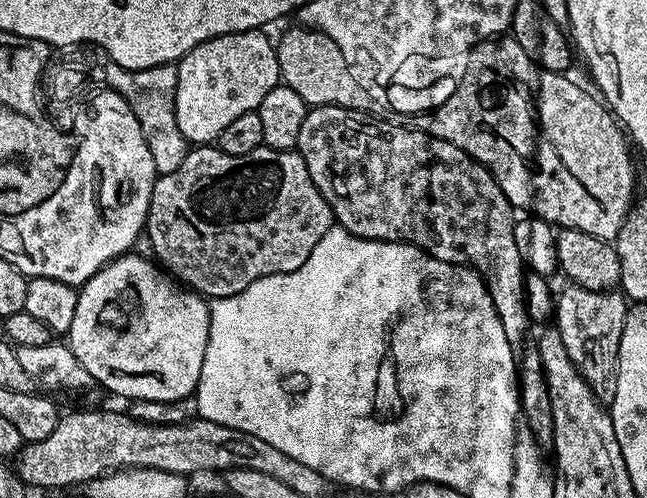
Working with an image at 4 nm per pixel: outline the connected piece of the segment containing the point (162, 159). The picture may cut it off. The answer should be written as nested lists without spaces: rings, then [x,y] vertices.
[[[105,59],[102,67],[102,80],[111,91],[116,92],[134,110],[134,118],[138,118],[138,126],[142,126],[142,138],[146,138],[146,146],[150,146],[150,158],[154,158],[154,166],[159,175],[170,174],[170,170],[178,170],[190,151],[187,138],[178,130],[178,118],[174,114],[174,98],[178,74],[176,64],[159,64],[142,70],[130,70],[118,66],[118,62]]]

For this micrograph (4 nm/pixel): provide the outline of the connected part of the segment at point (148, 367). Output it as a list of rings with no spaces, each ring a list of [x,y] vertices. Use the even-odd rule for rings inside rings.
[[[125,254],[102,266],[102,270],[79,289],[66,343],[80,367],[92,375],[97,385],[101,384],[116,396],[125,396],[125,401],[187,400],[196,391],[202,374],[202,358],[206,358],[206,342],[210,338],[209,307],[205,297],[177,282],[159,263],[147,256]]]

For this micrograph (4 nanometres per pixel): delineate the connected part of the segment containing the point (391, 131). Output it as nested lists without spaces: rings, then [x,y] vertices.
[[[317,104],[309,107],[306,118],[302,122],[302,130],[298,133],[295,151],[299,152],[301,158],[306,162],[306,170],[310,170],[310,178],[314,182],[314,186],[318,186],[318,190],[326,198],[335,223],[339,227],[345,228],[350,234],[361,236],[367,240],[399,240],[406,244],[413,244],[414,247],[421,248],[423,252],[438,258],[442,262],[466,264],[480,275],[484,280],[484,285],[490,294],[490,298],[494,302],[494,310],[498,310],[498,318],[502,322],[502,330],[510,342],[510,354],[514,354],[516,379],[520,386],[520,408],[524,412],[524,421],[528,423],[528,429],[532,431],[537,444],[541,446],[551,445],[554,434],[554,410],[550,406],[550,390],[546,388],[546,374],[542,370],[542,354],[536,345],[538,336],[535,331],[532,333],[534,321],[530,318],[528,307],[526,306],[526,294],[524,293],[526,265],[522,254],[518,250],[518,242],[514,242],[516,220],[514,219],[512,204],[506,198],[506,194],[502,194],[502,190],[498,186],[496,179],[490,174],[490,170],[486,170],[486,166],[479,164],[474,158],[470,158],[470,154],[466,154],[466,150],[458,150],[458,146],[450,146],[450,142],[442,142],[442,138],[434,138],[425,132],[418,132],[411,126],[403,128],[400,124],[387,124],[384,120],[367,120],[366,117],[360,115],[364,114],[350,108],[339,108],[333,104]]]

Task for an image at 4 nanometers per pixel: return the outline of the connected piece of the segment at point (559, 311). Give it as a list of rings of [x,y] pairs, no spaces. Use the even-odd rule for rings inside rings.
[[[573,283],[567,287],[561,292],[559,289],[555,297],[554,327],[562,334],[566,354],[570,354],[570,362],[574,362],[582,378],[586,378],[590,390],[594,390],[601,402],[611,402],[616,393],[618,342],[622,342],[622,326],[626,326],[629,301],[619,290],[599,292]]]

